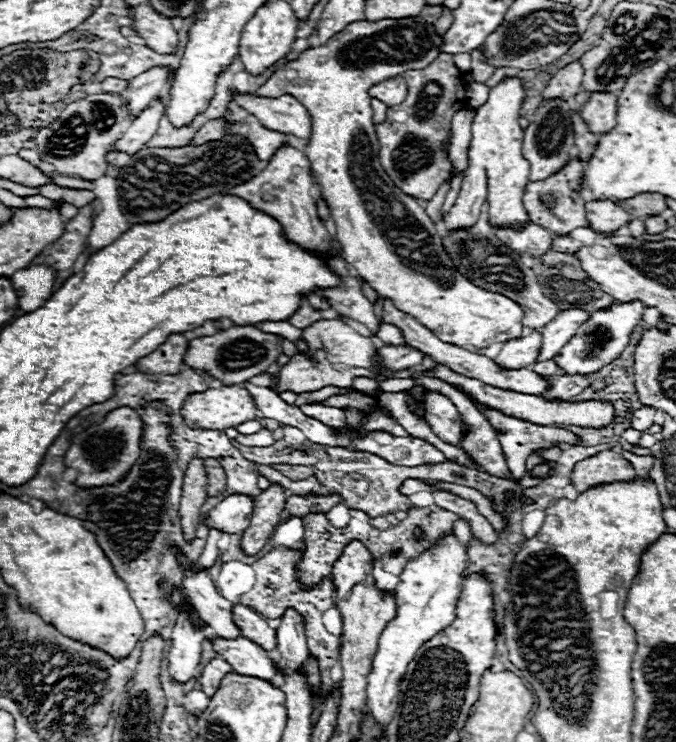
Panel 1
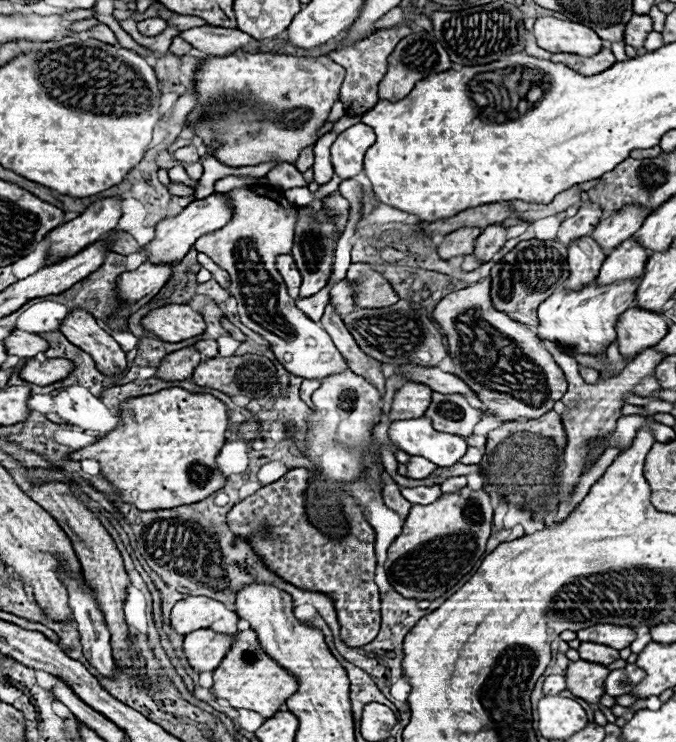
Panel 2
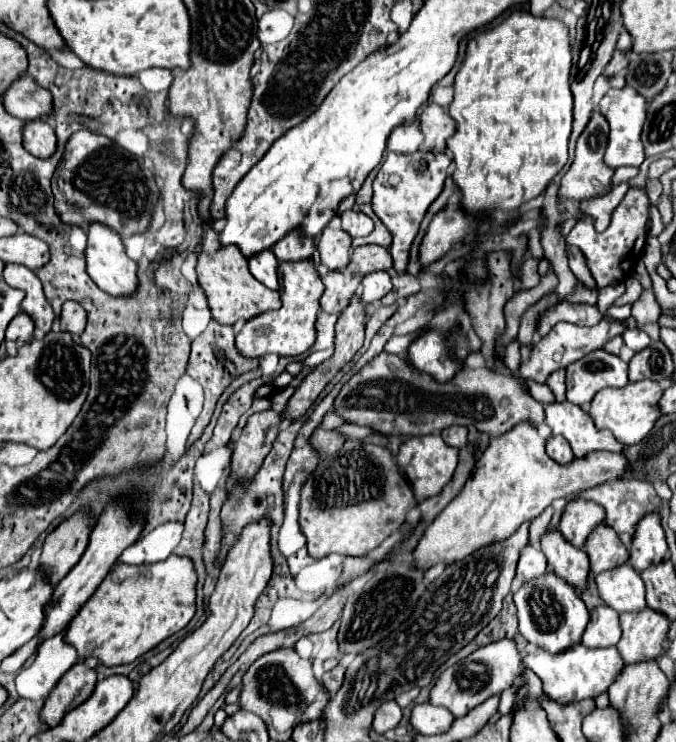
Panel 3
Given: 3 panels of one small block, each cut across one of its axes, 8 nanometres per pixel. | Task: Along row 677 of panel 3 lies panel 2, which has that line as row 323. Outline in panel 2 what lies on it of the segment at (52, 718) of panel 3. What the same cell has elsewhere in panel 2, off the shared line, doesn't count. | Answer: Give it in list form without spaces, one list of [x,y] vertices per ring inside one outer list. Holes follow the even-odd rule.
[[[72,310],[70,318],[62,322],[62,332],[74,346],[94,358],[102,374],[118,376],[126,370],[128,362],[120,344],[106,330],[102,330],[88,312]]]

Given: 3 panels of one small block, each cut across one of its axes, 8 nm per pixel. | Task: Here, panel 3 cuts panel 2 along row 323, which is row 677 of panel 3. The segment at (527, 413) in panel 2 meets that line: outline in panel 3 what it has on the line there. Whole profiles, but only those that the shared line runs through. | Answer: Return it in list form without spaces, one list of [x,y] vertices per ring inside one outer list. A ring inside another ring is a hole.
[[[512,640],[492,642],[484,648],[478,648],[476,652],[472,652],[464,660],[456,662],[454,666],[446,668],[438,676],[434,688],[430,690],[430,704],[444,706],[456,718],[462,718],[472,708],[476,708],[478,704],[488,700],[490,696],[496,696],[496,694],[504,692],[506,688],[510,688],[514,684],[514,680],[520,678],[520,672],[522,672],[522,662],[520,662],[516,644]]]

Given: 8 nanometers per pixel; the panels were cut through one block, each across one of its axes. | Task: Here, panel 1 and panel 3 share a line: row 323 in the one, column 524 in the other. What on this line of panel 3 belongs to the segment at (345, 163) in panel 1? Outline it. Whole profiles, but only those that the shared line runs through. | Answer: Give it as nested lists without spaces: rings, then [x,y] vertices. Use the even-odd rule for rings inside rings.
[[[520,422],[518,426],[514,426],[514,430],[502,434],[502,438],[490,440],[488,450],[476,462],[474,470],[472,470],[468,482],[464,484],[462,492],[458,494],[458,498],[454,498],[446,506],[446,510],[442,510],[434,518],[434,522],[426,528],[424,536],[420,538],[416,550],[414,550],[414,566],[430,568],[438,562],[456,562],[490,542],[512,536],[522,526],[522,522],[540,516],[556,498],[576,496],[582,490],[588,490],[588,488],[608,482],[608,480],[618,478],[626,466],[626,460],[622,456],[624,454],[614,454],[614,452],[592,452],[584,460],[576,458],[572,464],[562,466],[546,454],[546,440],[538,434],[536,426],[530,426],[530,422]]]

